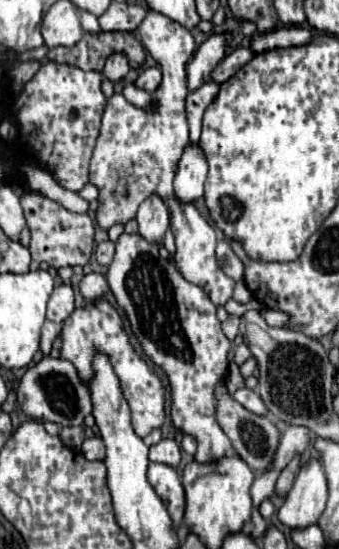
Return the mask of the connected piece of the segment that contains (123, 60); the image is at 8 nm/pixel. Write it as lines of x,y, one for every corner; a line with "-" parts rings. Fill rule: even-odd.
113,53
113,55
107,59
107,63
105,63
103,75
105,75
107,79
111,79
111,81
119,81
119,79
123,79
123,77
127,75
127,71
129,71
129,61
127,61
127,57
125,57
123,53

